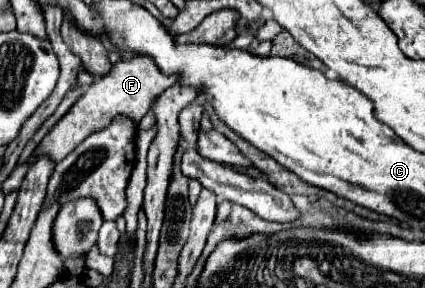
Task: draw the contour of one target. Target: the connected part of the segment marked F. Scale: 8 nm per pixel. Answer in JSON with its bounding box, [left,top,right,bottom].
[37,56,175,162]

